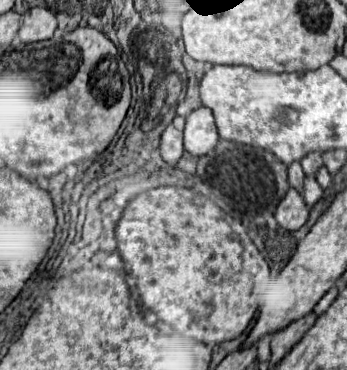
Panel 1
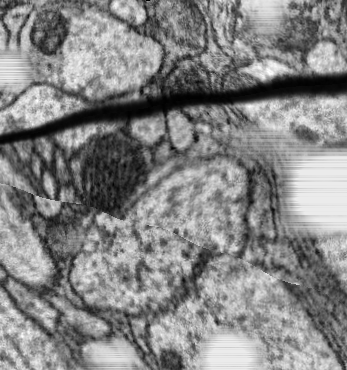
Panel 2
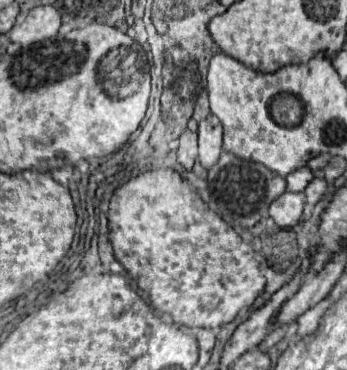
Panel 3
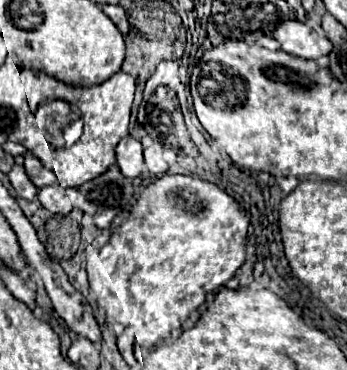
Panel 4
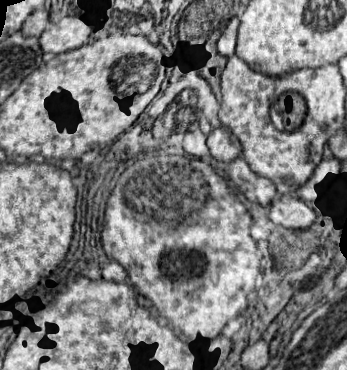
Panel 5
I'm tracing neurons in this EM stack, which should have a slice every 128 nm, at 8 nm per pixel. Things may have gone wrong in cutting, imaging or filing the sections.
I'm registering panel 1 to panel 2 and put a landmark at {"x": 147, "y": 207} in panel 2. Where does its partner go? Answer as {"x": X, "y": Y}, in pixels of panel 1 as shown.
{"x": 210, "y": 216}

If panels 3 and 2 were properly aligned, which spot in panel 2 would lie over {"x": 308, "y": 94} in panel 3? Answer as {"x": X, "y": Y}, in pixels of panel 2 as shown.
{"x": 50, "y": 110}

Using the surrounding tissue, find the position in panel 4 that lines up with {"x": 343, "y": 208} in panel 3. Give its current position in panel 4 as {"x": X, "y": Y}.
{"x": 4, "y": 199}

